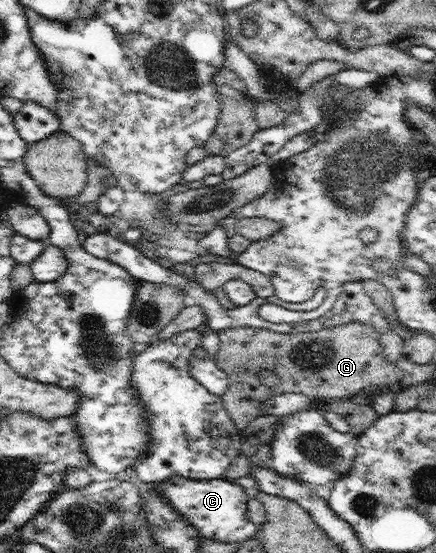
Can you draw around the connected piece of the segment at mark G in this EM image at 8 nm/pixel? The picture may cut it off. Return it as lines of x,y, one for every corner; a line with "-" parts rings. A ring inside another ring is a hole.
351,322
346,323
340,326
333,326
332,328
322,328
320,331
310,331
310,332
299,332
296,334
283,334
283,333
274,333
268,329
257,329
252,327
247,327
242,325
241,327
236,328
227,328
220,329
216,332
219,337
219,349
218,352
213,357
216,361
216,364
227,374
227,379
229,380
229,388
224,392
223,396
223,406
228,415
230,416
232,422
234,422
234,426
238,428
238,430
243,431
254,418
258,418
258,416
264,416
264,401
269,398
274,398
274,396
280,396
282,394
302,394
304,396
308,396
312,399
318,398
320,400
326,400
328,402
338,401
342,399
352,399
353,396
356,396
362,392
362,390
366,388
372,388
376,386
376,388
380,388
382,390
391,390
394,394
396,394
400,389
407,388
412,384
412,382
416,382
416,376
406,376
406,372
404,372
404,368
398,368
398,364
396,361
388,362
385,359
384,347
381,345
380,339
382,333
379,330
376,330
372,325
361,323
361,322
-
262,370
273,370
275,374
277,374
278,379
280,379
280,383
276,388
267,388
264,390
264,384
260,383
260,372

